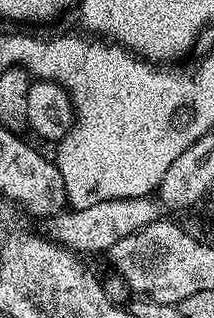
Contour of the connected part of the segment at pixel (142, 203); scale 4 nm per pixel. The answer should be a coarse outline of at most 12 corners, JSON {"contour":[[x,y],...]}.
{"contour":[[154,196],[109,199],[50,218],[50,236],[81,255],[160,220]]}

